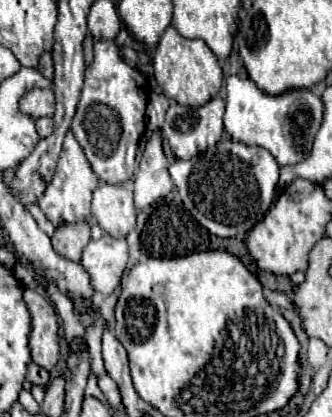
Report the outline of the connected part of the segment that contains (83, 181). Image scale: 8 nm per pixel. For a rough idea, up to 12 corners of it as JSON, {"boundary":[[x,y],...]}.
{"boundary":[[68,131],[38,205],[54,225],[88,223],[96,177]]}

